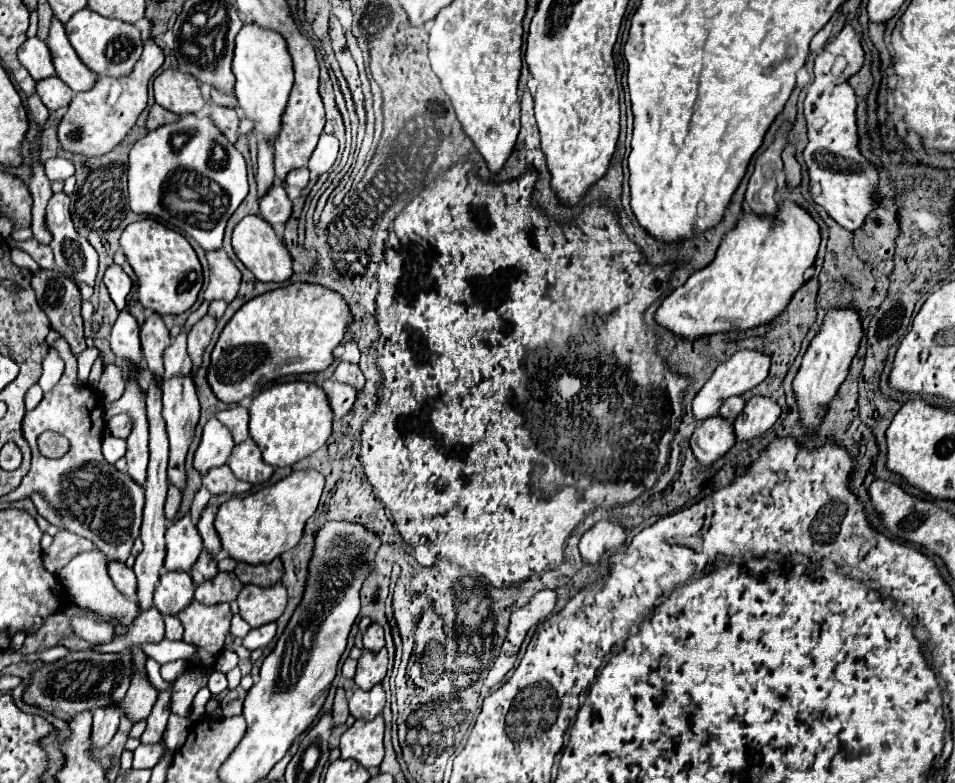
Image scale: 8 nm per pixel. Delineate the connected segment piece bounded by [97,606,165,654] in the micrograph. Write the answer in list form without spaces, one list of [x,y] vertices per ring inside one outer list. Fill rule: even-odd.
[[[152,606],[143,611],[134,621],[127,626],[127,633],[124,636],[117,636],[109,644],[99,644],[99,652],[122,652],[125,648],[138,647],[146,643],[158,643],[165,636],[165,626],[163,626],[163,616],[159,614],[157,608]]]

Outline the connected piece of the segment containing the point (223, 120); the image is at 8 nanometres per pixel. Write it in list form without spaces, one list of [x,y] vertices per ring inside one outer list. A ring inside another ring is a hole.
[[[213,104],[213,110],[211,110],[211,118],[215,122],[215,126],[227,136],[227,140],[231,140],[233,144],[237,142],[239,134],[237,134],[237,128],[239,128],[239,116],[233,108],[223,108],[223,106],[215,106]]]

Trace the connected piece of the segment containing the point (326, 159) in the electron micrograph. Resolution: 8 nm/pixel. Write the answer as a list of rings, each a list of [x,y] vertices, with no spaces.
[[[321,134],[319,144],[317,144],[315,152],[311,154],[309,166],[307,166],[311,170],[311,186],[323,172],[327,172],[335,164],[337,150],[339,150],[337,138],[333,134]]]

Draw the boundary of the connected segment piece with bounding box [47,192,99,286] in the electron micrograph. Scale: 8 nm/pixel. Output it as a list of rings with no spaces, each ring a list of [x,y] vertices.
[[[65,192],[53,194],[53,198],[49,200],[49,204],[47,204],[47,228],[53,234],[53,242],[49,246],[53,248],[55,264],[57,264],[59,272],[71,274],[75,280],[87,282],[89,286],[93,286],[95,276],[97,276],[97,268],[99,268],[99,256],[97,256],[95,248],[75,232],[73,222],[71,222],[71,214],[69,214],[69,196]]]

